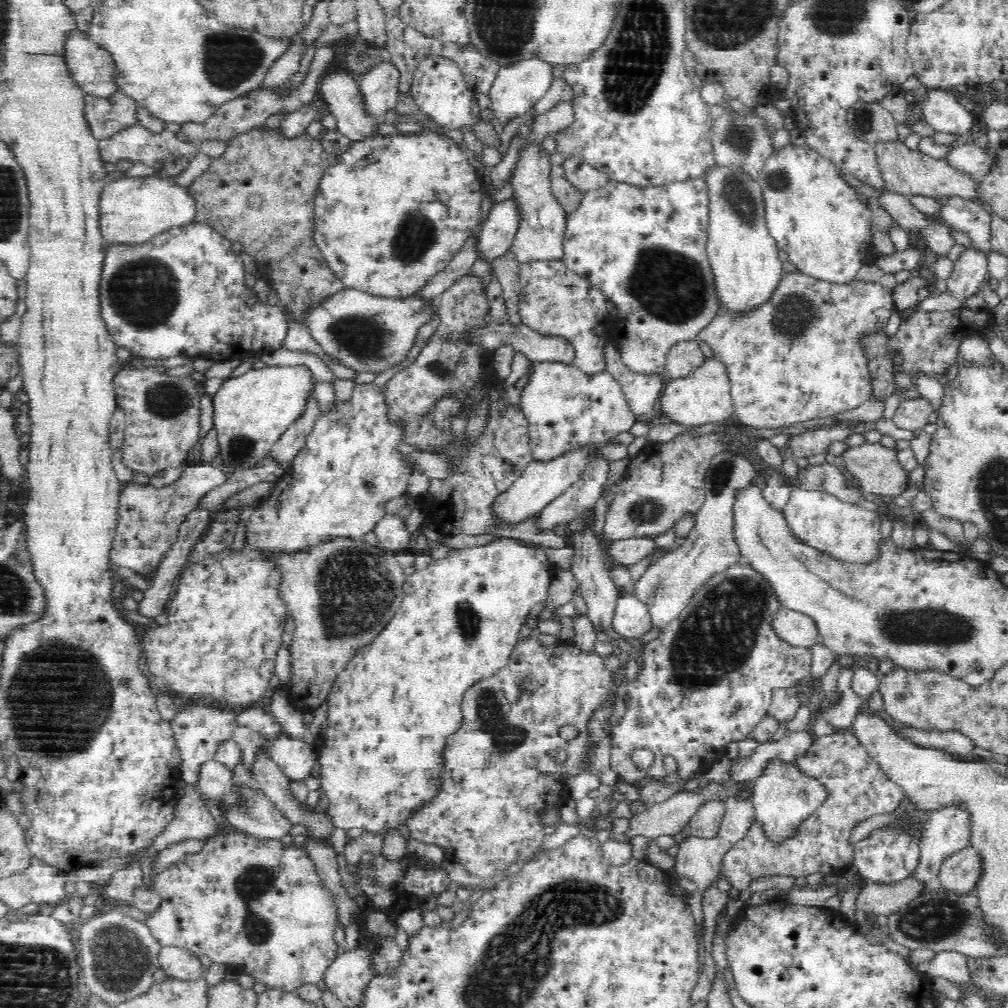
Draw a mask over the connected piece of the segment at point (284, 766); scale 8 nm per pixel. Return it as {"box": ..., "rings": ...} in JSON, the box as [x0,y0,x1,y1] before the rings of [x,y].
{"box":[269,737,317,780],"rings":[[[278,737],[269,746],[271,759],[283,770],[283,773],[294,780],[304,780],[312,776],[312,768],[317,762],[315,742],[304,742]]]}

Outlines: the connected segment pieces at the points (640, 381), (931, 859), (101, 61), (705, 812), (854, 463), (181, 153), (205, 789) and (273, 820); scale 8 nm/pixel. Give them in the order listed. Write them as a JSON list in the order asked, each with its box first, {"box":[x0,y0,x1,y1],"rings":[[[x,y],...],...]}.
[{"box":[603,342,667,416],"rings":[[[608,342],[604,345],[603,355],[605,370],[620,381],[634,416],[653,416],[660,389],[667,383],[666,376],[662,373],[639,373],[628,370],[620,360],[620,352],[615,343]]]},{"box":[913,804,972,882],"rings":[[[950,804],[936,812],[929,813],[918,843],[920,858],[913,876],[926,882],[936,878],[944,859],[953,852],[970,845],[970,838],[972,838],[972,815],[961,804]]]},{"box":[65,29,120,98],"rings":[[[78,29],[67,33],[65,40],[67,71],[84,95],[106,98],[120,90],[114,81],[115,64],[107,50]]]},{"box":[683,802,727,838],"rings":[[[708,802],[700,807],[685,824],[683,831],[694,838],[716,838],[727,803]]]},{"box":[841,443,908,498],"rings":[[[866,443],[858,448],[848,448],[841,455],[844,458],[846,468],[856,478],[855,485],[861,493],[868,492],[886,498],[896,498],[908,490],[908,469],[904,469],[899,462],[895,449],[888,448],[878,443]]]},{"box":[99,123,199,179],"rings":[[[138,123],[128,125],[112,136],[106,137],[99,142],[99,154],[104,162],[117,163],[120,160],[130,159],[134,164],[144,164],[158,171],[158,176],[164,179],[178,178],[182,172],[186,172],[190,161],[199,152],[196,143],[192,141],[183,142],[179,140],[176,133],[167,131],[166,128],[160,132],[152,132],[150,129],[140,126]]]},{"box":[197,758,232,801],"rings":[[[214,758],[201,765],[197,783],[204,796],[220,801],[232,788],[232,771]]]},{"box":[225,789,292,839],"rings":[[[243,789],[245,804],[225,813],[228,822],[240,832],[260,839],[290,836],[292,821],[264,796],[261,790]]]}]

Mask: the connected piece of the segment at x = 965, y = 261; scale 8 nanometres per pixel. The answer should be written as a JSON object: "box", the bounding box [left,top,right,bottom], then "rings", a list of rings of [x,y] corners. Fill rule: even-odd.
{"box":[947,249,988,300],"rings":[[[966,249],[954,262],[954,272],[947,279],[950,294],[966,300],[981,292],[980,286],[988,276],[987,254],[977,249]]]}

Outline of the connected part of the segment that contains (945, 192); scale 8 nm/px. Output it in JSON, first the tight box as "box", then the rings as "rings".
{"box":[873,140,987,205],"rings":[[[898,140],[877,141],[873,144],[881,174],[884,177],[886,192],[897,193],[908,197],[909,195],[931,196],[936,199],[950,199],[953,196],[986,205],[987,202],[979,192],[980,184],[972,174],[950,165],[946,158],[938,159],[926,155],[919,150],[915,151],[906,147],[904,142]]]}

